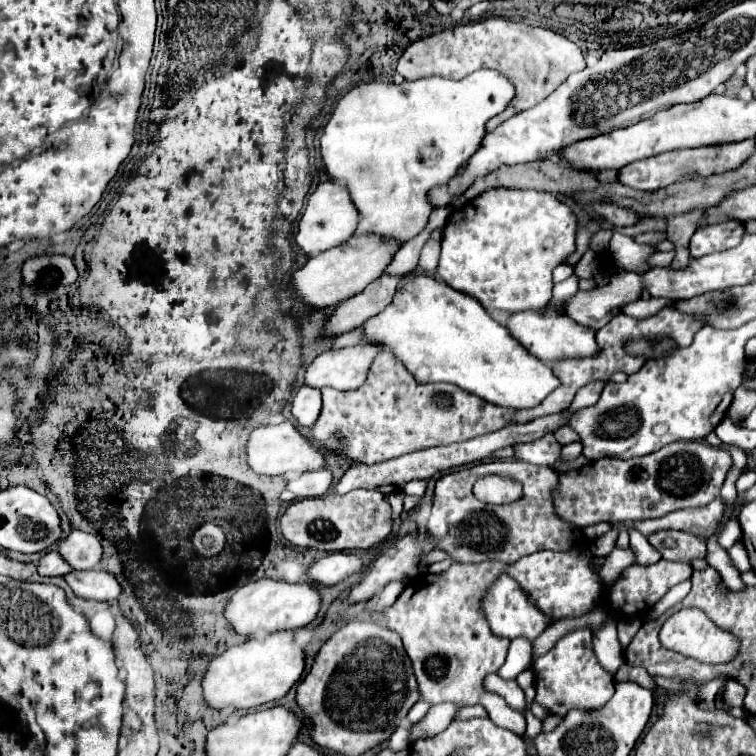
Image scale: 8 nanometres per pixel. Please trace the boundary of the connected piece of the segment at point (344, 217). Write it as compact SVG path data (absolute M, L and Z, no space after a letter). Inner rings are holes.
M321 182L307 200L305 212L303 212L297 232L295 232L295 244L307 258L317 256L319 252L325 252L329 248L335 248L335 246L347 242L347 238L351 238L351 234L355 232L357 222L359 222L359 214L349 198L347 188L333 184L333 182Z

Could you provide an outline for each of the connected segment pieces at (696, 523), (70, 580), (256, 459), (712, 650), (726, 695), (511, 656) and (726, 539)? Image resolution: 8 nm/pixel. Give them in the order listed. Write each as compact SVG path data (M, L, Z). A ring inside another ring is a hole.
M715 498L707 506L685 508L685 510L661 516L659 520L641 520L641 522L635 522L633 526L645 538L649 538L651 534L655 534L659 530L681 530L681 532L691 532L695 536L703 536L707 540L709 536L713 536L717 532L719 524L723 520L725 508L727 508L727 504L723 502L723 498Z
M73 570L65 576L65 582L73 588L75 596L87 600L115 600L121 594L121 586L105 570Z
M281 422L277 426L257 426L255 430L251 430L249 440L245 444L245 454L249 468L255 474L265 474L265 476L283 476L289 472L319 470L325 464L323 454L311 448L311 444L295 430L291 422Z
M683 608L683 610L675 612L673 616L669 616L661 628L659 638L665 648L681 652L691 658L697 658L701 662L709 662L709 664L721 664L721 662L733 660L737 654L737 648L739 648L739 642L735 640L735 636L717 628L699 608ZM707 654L721 654L721 658L705 658Z
M727 680L725 684L725 692L723 692L723 700L725 700L725 706L733 708L733 706L743 706L743 700L745 700L745 686L739 684L737 680Z
M511 640L505 666L499 670L501 678L517 678L523 670L527 670L531 662L531 644L529 640Z
M730 519L724 528L722 529L718 543L723 548L730 548L735 542L737 542L742 536L742 531L738 521L735 519Z

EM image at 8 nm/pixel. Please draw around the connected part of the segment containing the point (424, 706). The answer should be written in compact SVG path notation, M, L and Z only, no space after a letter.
M419 700L411 710L409 710L409 714L407 714L407 720L411 722L411 724L415 724L415 722L419 722L425 714L427 714L427 710L429 710L429 704L425 702L425 700Z

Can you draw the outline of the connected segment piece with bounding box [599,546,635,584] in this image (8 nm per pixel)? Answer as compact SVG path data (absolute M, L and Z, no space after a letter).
M613 548L613 552L609 556L605 556L605 562L603 562L603 568L599 570L599 576L603 580L603 584L611 584L615 582L615 576L627 568L635 564L635 554L631 548Z

